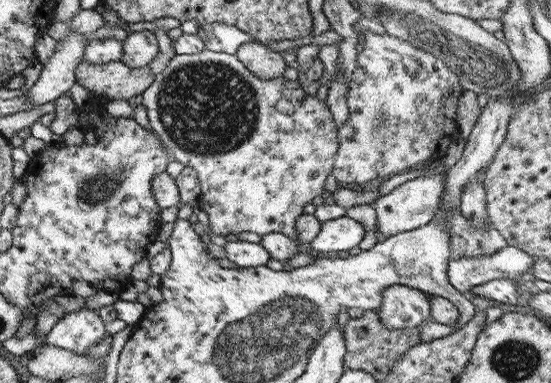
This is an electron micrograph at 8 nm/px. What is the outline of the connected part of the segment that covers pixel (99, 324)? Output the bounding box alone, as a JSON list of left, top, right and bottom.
[45,308,108,355]

